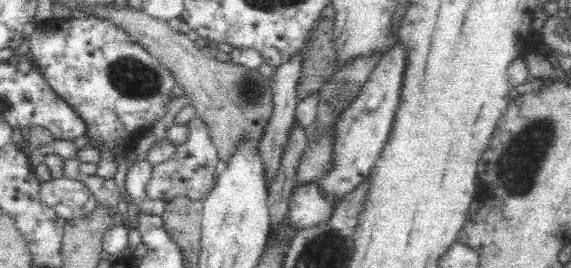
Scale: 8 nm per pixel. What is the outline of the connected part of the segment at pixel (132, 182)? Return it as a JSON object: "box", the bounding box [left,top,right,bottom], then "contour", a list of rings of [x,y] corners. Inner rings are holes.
{"box":[125,161,165,216],"contour":[[[141,161],[127,170],[125,189],[137,205],[139,212],[161,216],[164,212],[165,201],[152,200],[145,192],[146,184],[152,178],[152,165],[148,161]]]}

